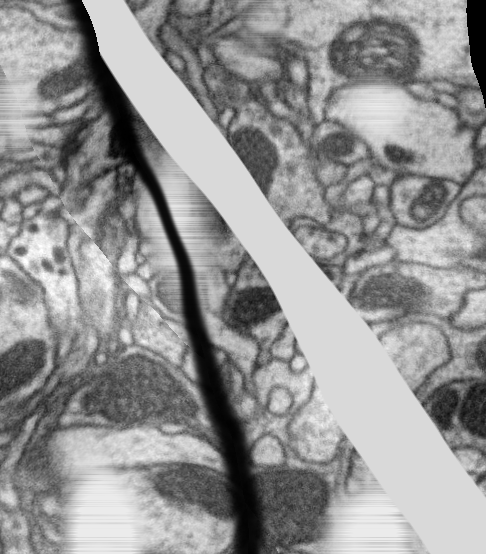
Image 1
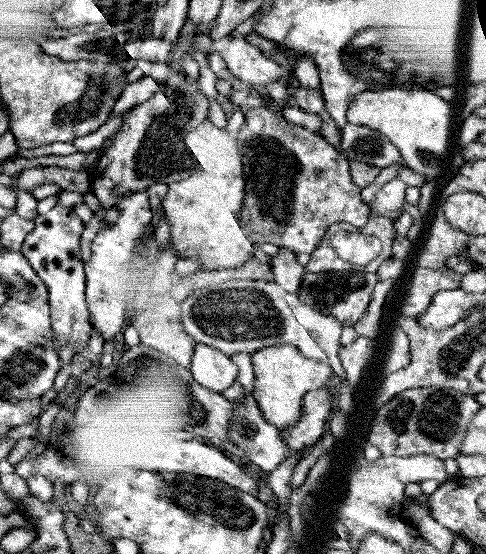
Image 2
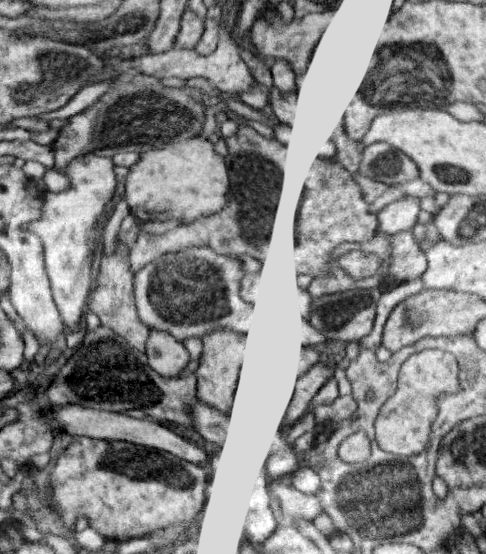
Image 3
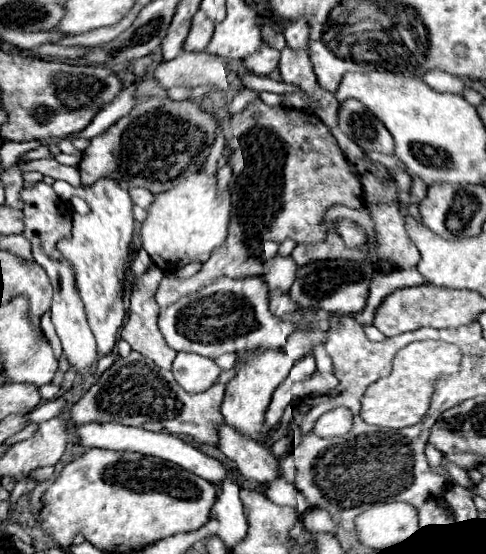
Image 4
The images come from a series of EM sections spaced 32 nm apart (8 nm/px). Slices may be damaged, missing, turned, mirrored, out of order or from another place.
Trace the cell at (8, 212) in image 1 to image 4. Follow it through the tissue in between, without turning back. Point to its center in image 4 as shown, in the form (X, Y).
(12, 180)

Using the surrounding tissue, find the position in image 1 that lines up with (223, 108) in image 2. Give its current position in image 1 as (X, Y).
(215, 102)

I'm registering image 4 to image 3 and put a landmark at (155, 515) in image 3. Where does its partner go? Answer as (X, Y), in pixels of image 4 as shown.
(157, 527)

